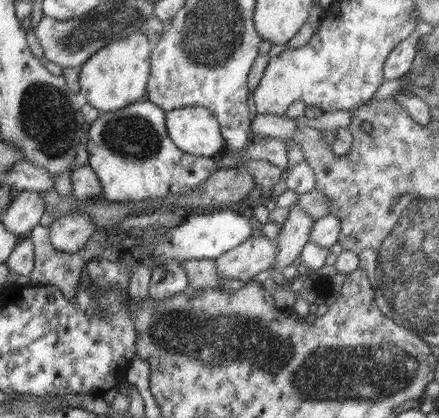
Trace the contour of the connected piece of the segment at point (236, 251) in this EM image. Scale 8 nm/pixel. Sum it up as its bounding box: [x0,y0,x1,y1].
[214,232,277,281]

